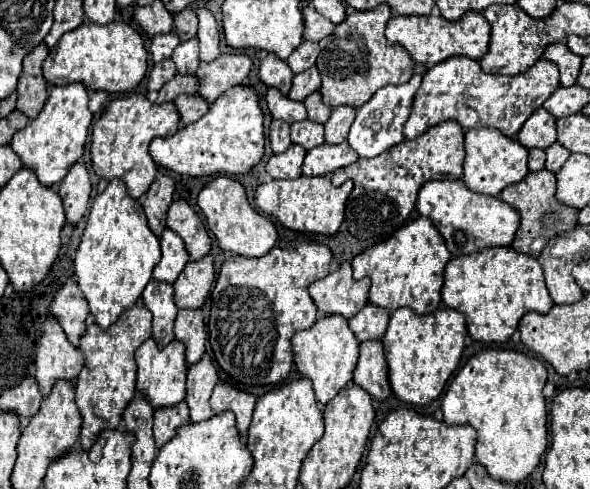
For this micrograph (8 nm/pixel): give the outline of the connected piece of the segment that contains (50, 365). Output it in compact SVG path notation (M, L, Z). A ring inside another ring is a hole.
M47 318L35 354L35 378L43 398L49 396L57 380L77 380L83 366L83 352L75 348L65 334L61 334L61 326L57 326L57 322Z

